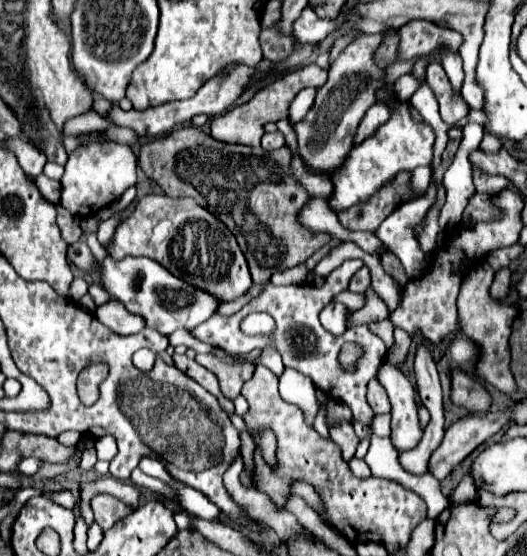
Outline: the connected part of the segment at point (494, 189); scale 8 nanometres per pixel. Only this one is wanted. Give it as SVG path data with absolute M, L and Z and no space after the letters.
M472 165L472 176L477 192L495 194L509 184L509 180L506 177L500 175L490 176L484 173L484 171L480 171L476 165Z

